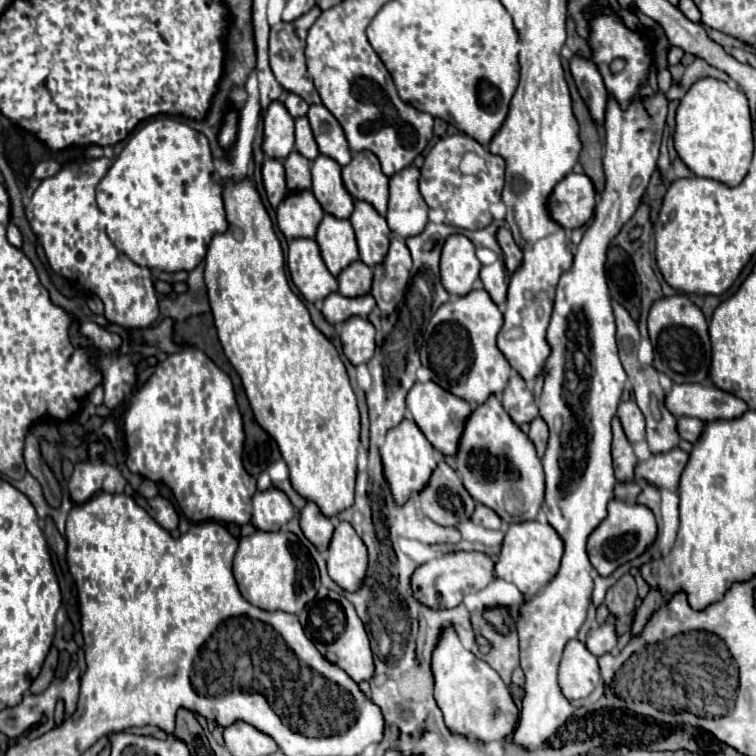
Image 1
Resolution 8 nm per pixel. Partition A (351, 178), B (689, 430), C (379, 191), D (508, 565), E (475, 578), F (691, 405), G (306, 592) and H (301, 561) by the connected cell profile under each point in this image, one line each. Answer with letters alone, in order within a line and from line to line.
A C
B
D
E
F
G H

